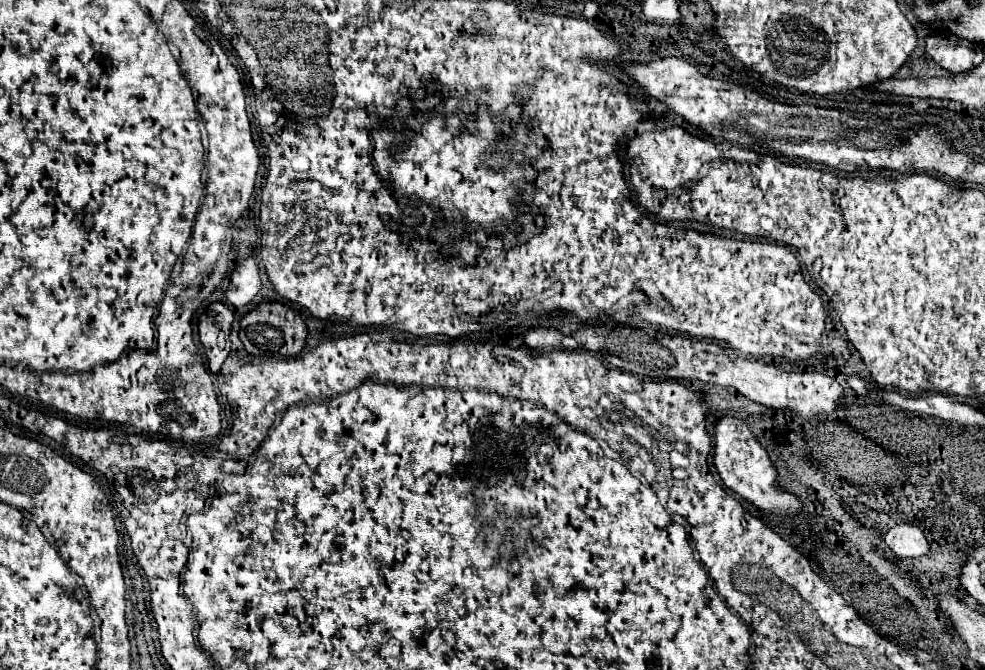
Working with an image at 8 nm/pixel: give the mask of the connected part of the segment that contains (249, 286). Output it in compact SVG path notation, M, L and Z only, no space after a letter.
M253 257L239 259L237 269L231 275L231 283L227 289L227 299L233 307L243 307L253 301L253 297L261 291L259 267Z

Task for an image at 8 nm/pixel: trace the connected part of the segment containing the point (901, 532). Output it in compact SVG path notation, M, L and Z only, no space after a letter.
M897 525L885 535L889 549L897 557L923 557L929 553L929 543L921 529L913 525Z

